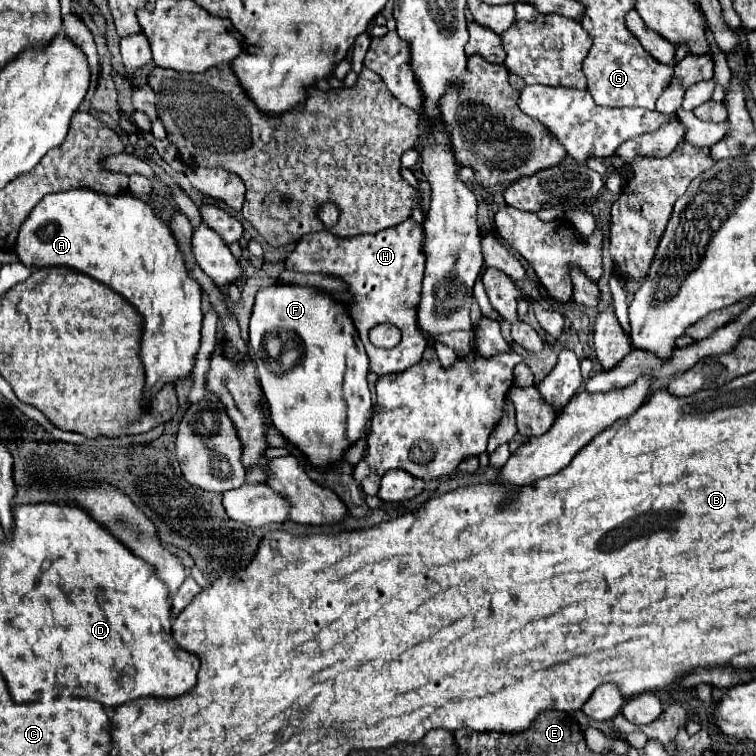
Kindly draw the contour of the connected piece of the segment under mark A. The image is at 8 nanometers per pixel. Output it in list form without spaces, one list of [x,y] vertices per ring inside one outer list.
[[[69,190],[47,194],[29,218],[21,224],[15,252],[19,260],[27,268],[45,268],[45,266],[67,266],[77,272],[83,272],[97,282],[119,292],[125,300],[129,300],[139,314],[143,316],[143,338],[141,338],[141,360],[147,374],[145,390],[147,394],[155,394],[163,384],[177,382],[181,378],[191,376],[193,358],[199,348],[201,338],[201,288],[187,274],[183,256],[177,248],[177,240],[169,226],[153,212],[149,204],[143,200],[121,194],[113,198],[105,198],[103,194],[93,194],[93,190]]]

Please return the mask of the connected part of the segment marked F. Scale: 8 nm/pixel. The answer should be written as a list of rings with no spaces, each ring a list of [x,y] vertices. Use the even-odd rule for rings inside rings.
[[[273,284],[261,288],[255,296],[249,322],[249,342],[275,428],[301,452],[305,452],[313,466],[329,466],[337,460],[343,460],[343,450],[369,434],[369,422],[373,414],[371,392],[367,386],[369,358],[361,346],[361,340],[357,338],[353,318],[345,314],[345,306],[341,306],[339,300],[319,288],[305,288],[297,284]],[[291,340],[293,366],[279,360],[279,354],[289,348],[287,342]]]

